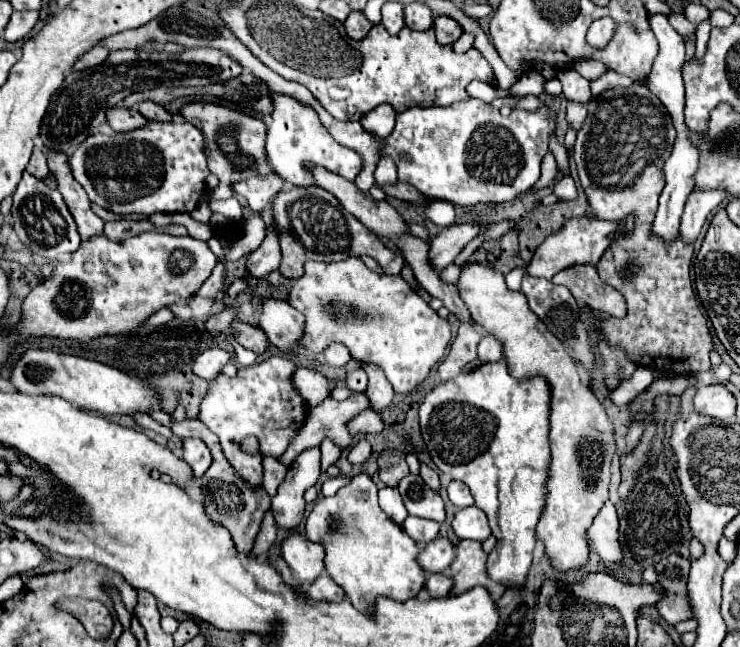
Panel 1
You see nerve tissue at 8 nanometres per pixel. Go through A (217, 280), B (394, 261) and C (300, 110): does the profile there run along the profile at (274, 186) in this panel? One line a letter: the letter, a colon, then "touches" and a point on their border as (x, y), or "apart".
A: apart
B: touches (276, 194)
C: touches (281, 177)

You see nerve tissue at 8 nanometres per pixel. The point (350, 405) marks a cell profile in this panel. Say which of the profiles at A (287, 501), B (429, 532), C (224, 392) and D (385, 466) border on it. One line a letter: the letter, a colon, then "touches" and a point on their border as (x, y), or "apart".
A: touches (302, 451)
B: apart
C: touches (295, 434)
D: apart

